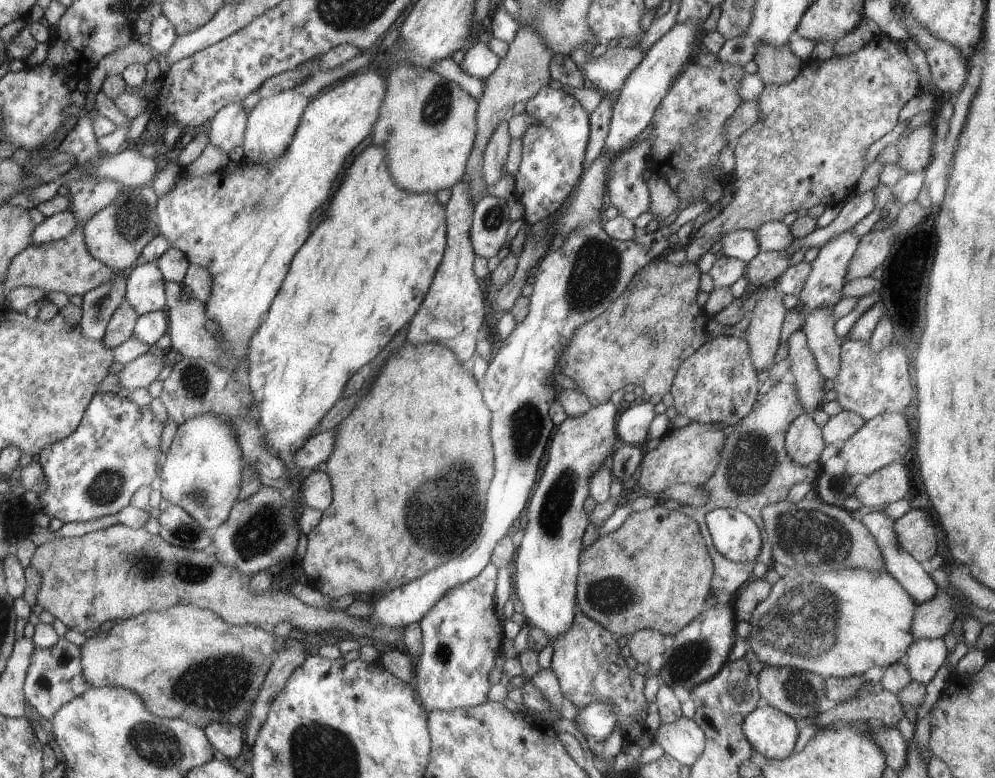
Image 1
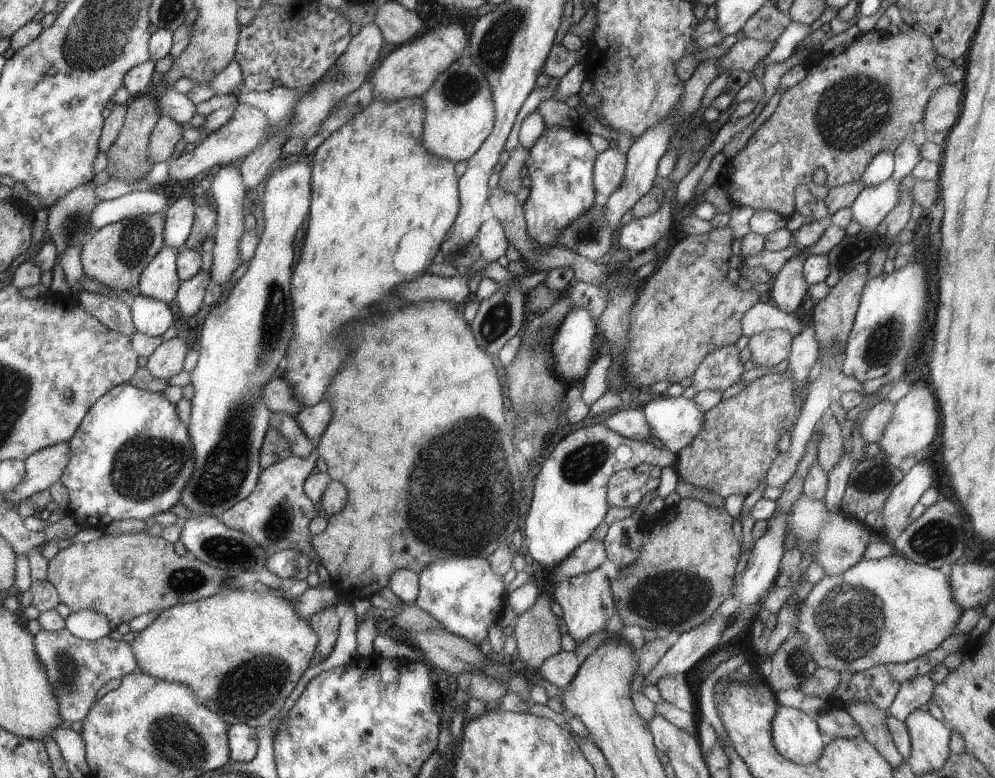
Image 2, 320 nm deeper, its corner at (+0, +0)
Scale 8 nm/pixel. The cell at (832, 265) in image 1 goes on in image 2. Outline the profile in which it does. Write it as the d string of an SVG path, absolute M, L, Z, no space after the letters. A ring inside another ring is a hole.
M892 176L884 182L864 187L852 203L853 220L859 222L866 231L874 231L888 213L900 202L902 180Z

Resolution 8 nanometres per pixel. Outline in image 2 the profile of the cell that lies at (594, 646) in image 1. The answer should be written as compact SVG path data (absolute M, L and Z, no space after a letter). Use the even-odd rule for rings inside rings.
M600 567L593 571L558 581L558 587L554 590L553 600L563 608L564 616L562 619L568 626L568 633L576 640L578 645L591 634L606 630L610 620L616 618L619 613L611 589L610 579Z

